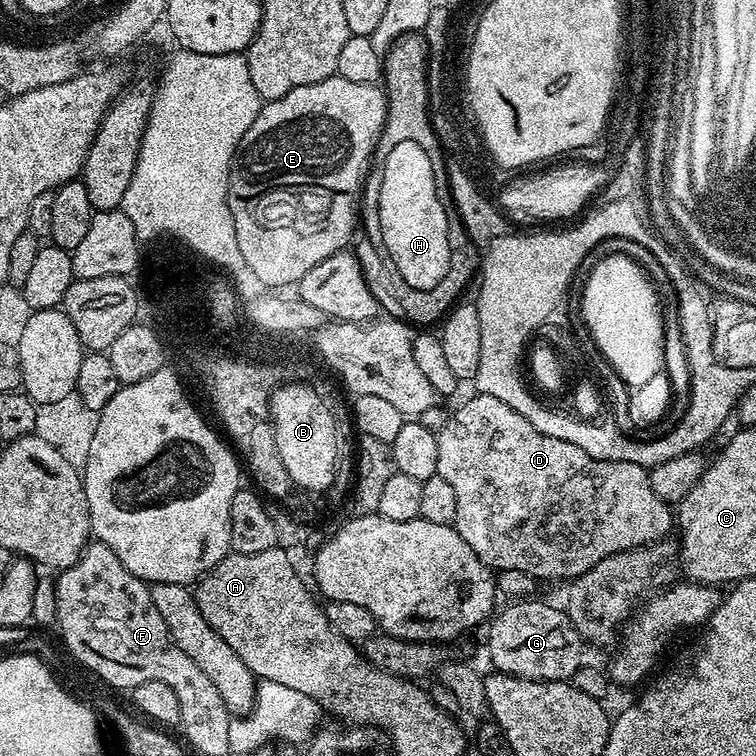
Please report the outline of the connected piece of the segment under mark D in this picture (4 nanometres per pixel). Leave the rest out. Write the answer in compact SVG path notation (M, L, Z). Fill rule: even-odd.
M480 392L475 395L470 397L457 412L453 411L449 415L446 426L442 426L442 430L436 433L436 441L438 442L436 475L446 478L446 482L450 482L450 487L454 489L454 495L458 502L458 514L454 525L456 533L464 539L466 546L470 546L470 550L474 550L476 557L483 564L488 565L489 569L499 571L520 570L528 573L533 578L541 576L544 580L558 578L564 580L563 582L571 582L577 576L589 572L595 564L602 562L610 554L654 544L657 540L665 539L671 528L673 531L673 509L665 500L658 498L658 494L654 494L648 477L649 469L645 465L614 460L610 464L612 472L564 472L566 445L562 442L562 438L550 438L550 434L542 434L542 430L534 430L534 426L530 426L530 422L526 422L526 418L522 418L522 414L518 414L518 410L506 406L506 402L498 402L498 398L494 398L490 394ZM599 524L604 524L604 548L560 548L571 536L580 536L583 532L592 532Z

